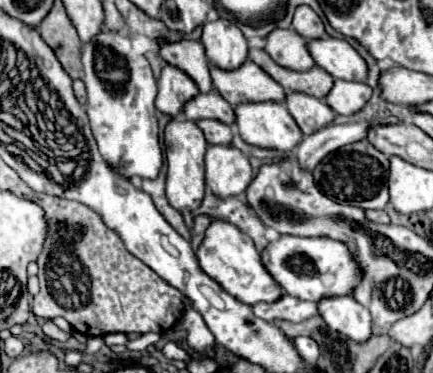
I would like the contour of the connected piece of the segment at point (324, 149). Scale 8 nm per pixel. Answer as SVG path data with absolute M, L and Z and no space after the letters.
M369 122L341 124L341 126L329 124L323 130L317 130L315 134L309 134L305 140L301 140L299 146L291 154L299 158L299 164L305 170L313 170L327 154L351 142L363 140L367 136L367 126Z

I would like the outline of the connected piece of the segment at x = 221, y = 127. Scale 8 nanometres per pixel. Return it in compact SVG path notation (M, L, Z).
M199 120L197 126L203 130L207 142L211 144L231 144L233 128L221 120Z

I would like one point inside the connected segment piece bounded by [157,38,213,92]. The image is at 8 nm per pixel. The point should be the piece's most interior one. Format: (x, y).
(188, 55)

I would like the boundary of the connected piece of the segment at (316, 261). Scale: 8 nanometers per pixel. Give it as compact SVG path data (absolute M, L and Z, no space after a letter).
M281 236L279 240L267 244L267 248L261 252L261 260L267 272L287 294L311 302L319 302L319 298L325 296L351 294L351 288L361 276L347 246L331 238Z

